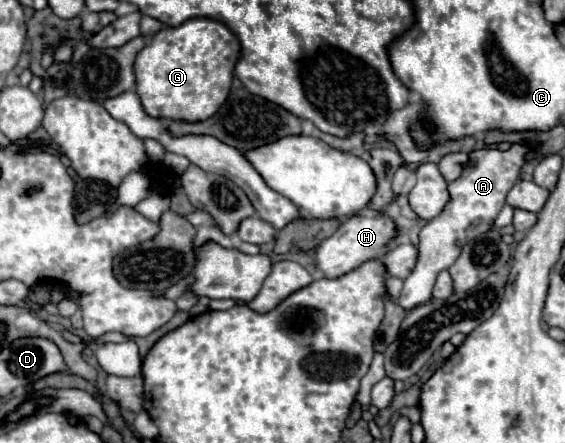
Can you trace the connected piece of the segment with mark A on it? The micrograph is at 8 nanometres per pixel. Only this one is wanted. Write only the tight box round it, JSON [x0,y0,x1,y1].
[400,143,538,311]

